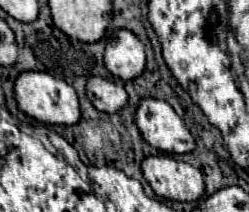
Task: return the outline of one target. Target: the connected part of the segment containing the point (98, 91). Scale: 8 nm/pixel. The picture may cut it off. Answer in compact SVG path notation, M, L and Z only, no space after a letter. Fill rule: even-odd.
M91 77L87 83L87 95L91 99L91 103L95 105L95 109L103 111L103 113L115 113L119 111L129 95L121 85L115 85L115 81L103 79L103 77Z

